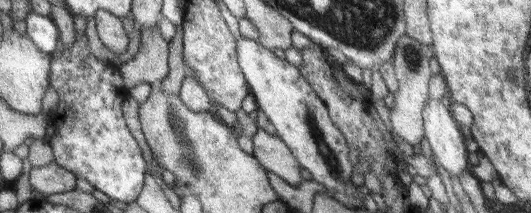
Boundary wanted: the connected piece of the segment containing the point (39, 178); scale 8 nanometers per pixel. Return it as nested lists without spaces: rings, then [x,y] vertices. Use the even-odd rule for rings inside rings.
[[[57,162],[32,168],[29,176],[31,186],[45,196],[62,194],[78,188],[79,176]]]

